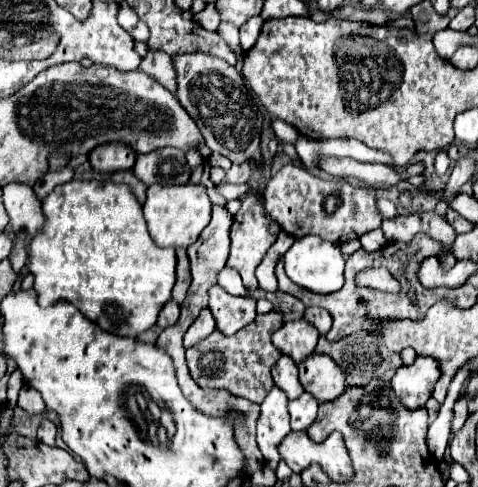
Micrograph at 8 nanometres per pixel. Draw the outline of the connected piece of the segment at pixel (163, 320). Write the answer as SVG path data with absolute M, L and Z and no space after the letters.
M170 300L170 302L164 304L164 308L162 308L156 324L160 328L168 328L168 326L172 326L176 322L176 318L180 318L180 304L176 304L174 300Z

